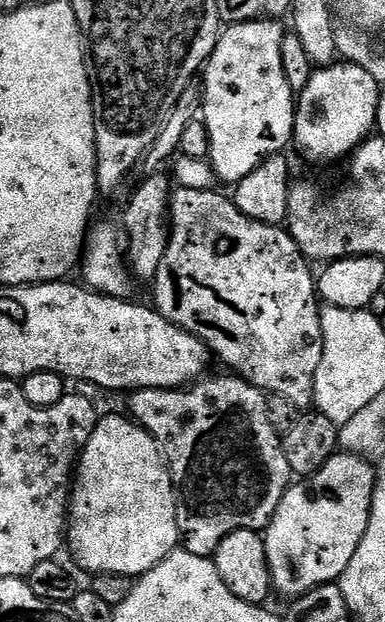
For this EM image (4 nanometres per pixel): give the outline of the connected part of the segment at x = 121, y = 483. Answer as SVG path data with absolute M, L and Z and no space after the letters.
M118 414L99 417L88 444L82 449L68 511L68 550L75 566L87 574L125 574L141 576L156 568L173 550L179 549L178 500L174 481L158 448L158 441L129 417Z

